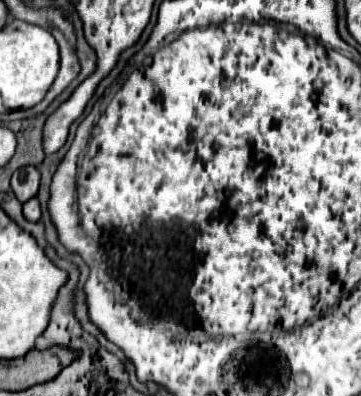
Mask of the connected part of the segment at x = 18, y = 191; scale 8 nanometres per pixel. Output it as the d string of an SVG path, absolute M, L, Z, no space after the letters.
M26 166L14 172L12 176L12 192L14 196L24 204L26 200L34 198L38 192L38 184L40 184L40 174L34 166Z

